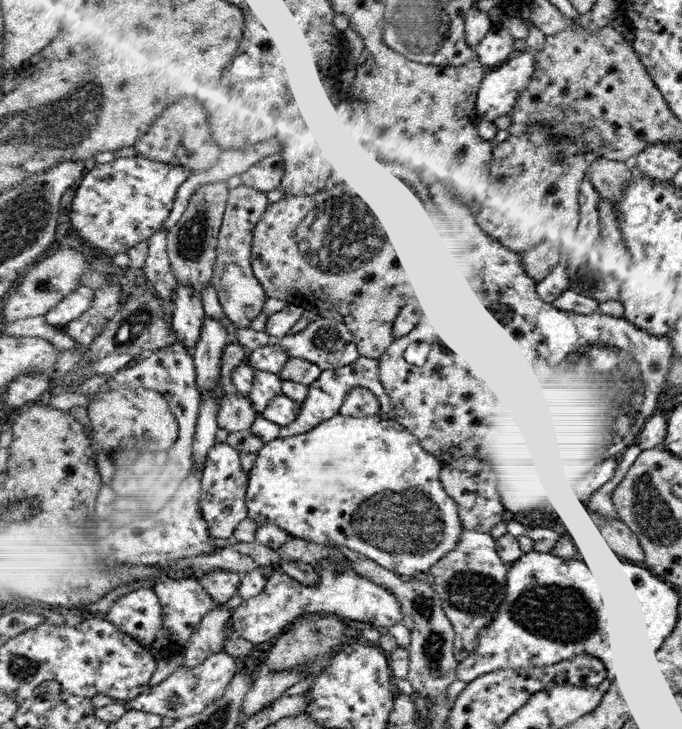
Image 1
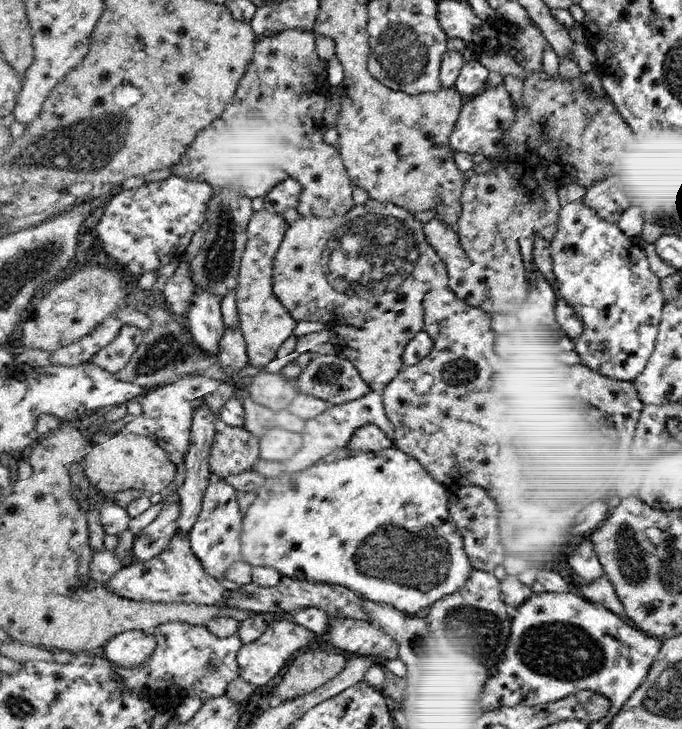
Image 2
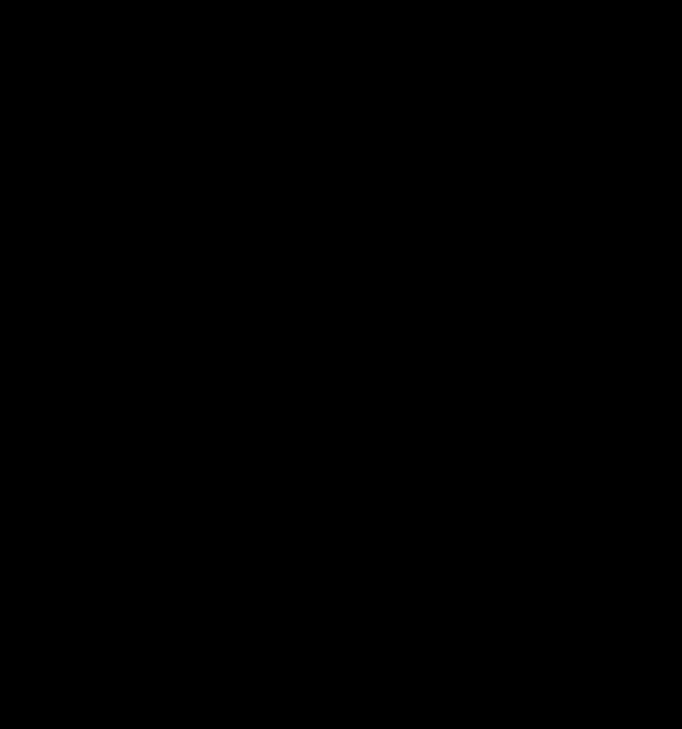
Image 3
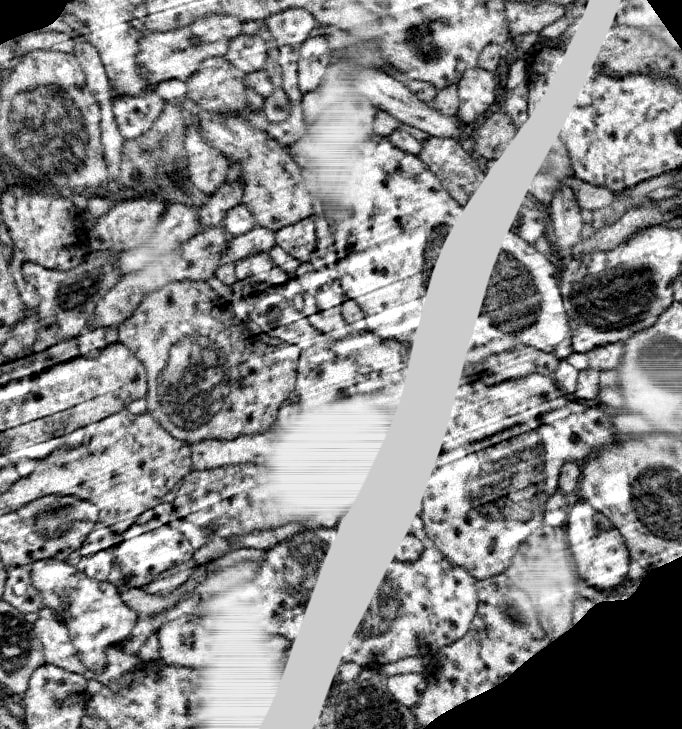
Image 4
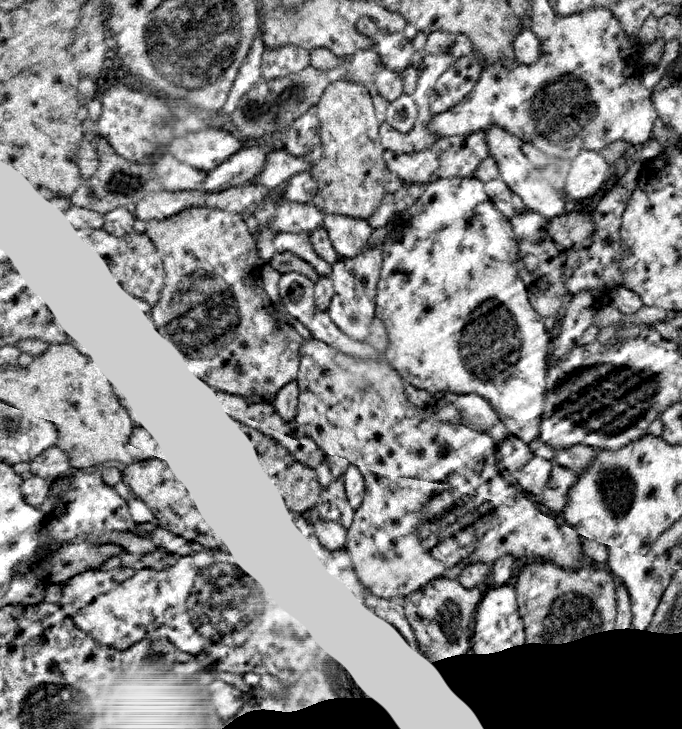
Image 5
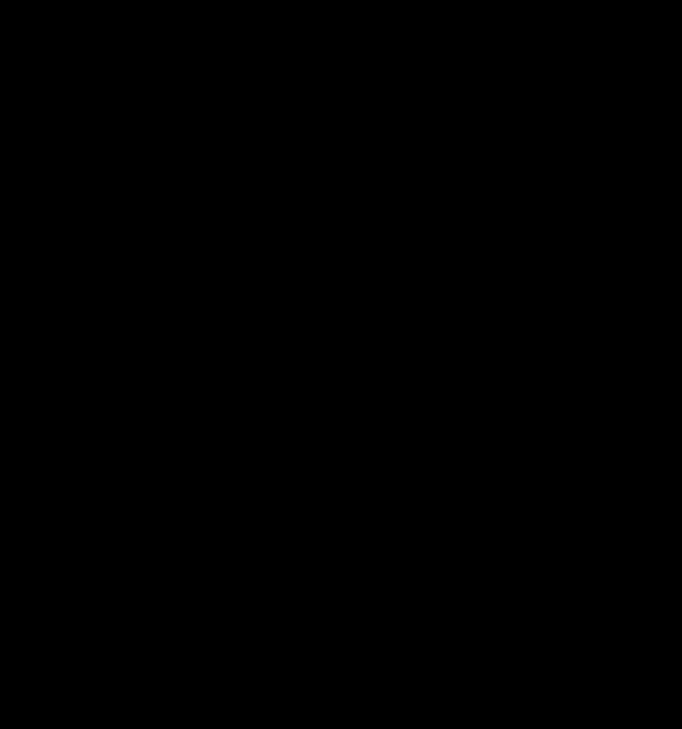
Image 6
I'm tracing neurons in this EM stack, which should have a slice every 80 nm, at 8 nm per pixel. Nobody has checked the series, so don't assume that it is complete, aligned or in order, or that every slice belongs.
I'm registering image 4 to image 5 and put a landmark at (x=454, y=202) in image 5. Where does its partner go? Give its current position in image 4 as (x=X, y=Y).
(x=368, y=161)

